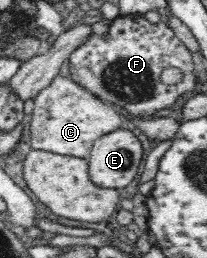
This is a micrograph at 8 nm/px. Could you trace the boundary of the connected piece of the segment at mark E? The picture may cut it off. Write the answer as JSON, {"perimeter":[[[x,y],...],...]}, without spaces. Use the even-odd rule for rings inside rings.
{"perimeter":[[[120,128],[92,146],[89,176],[100,187],[122,189],[132,183],[142,161],[142,145],[133,131]]]}

